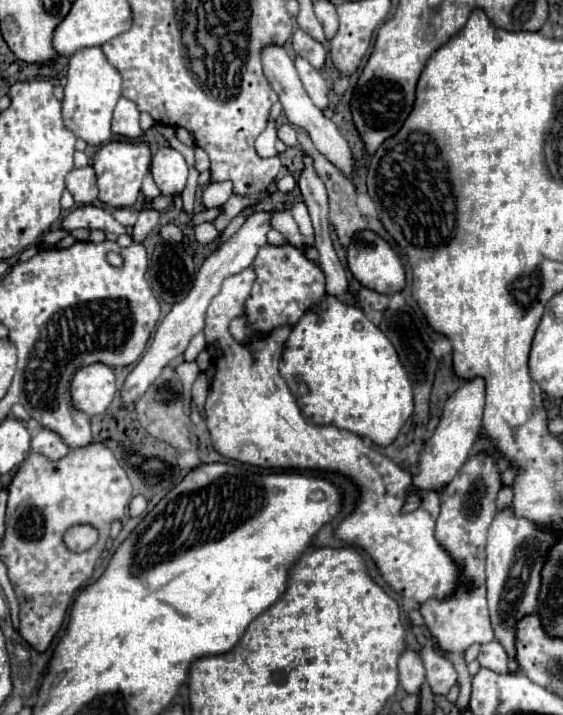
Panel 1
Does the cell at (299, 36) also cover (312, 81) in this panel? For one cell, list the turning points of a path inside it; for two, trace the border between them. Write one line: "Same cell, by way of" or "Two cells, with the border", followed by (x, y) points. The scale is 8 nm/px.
Two cells, with the border (294, 57), (303, 57), (303, 59), (306, 59), (318, 72), (324, 73)

